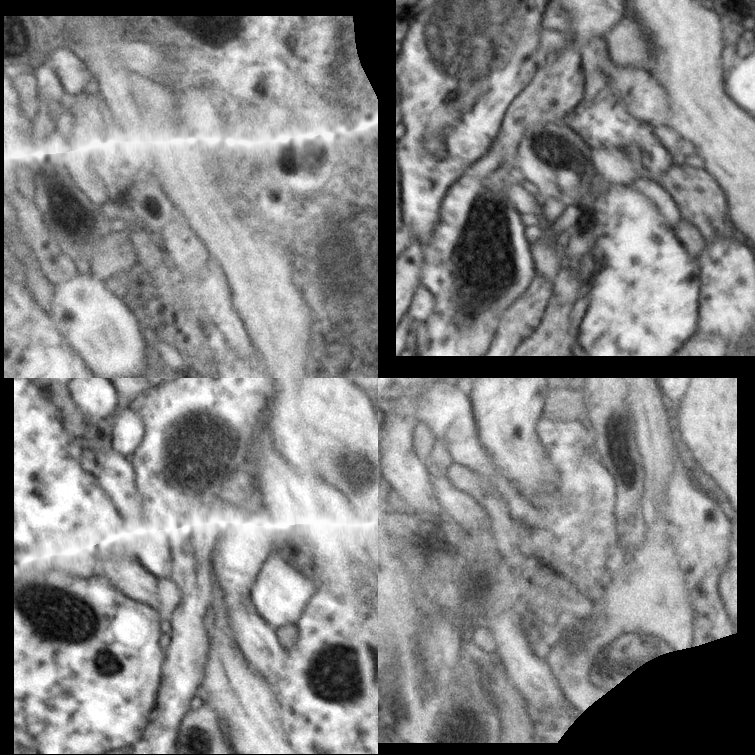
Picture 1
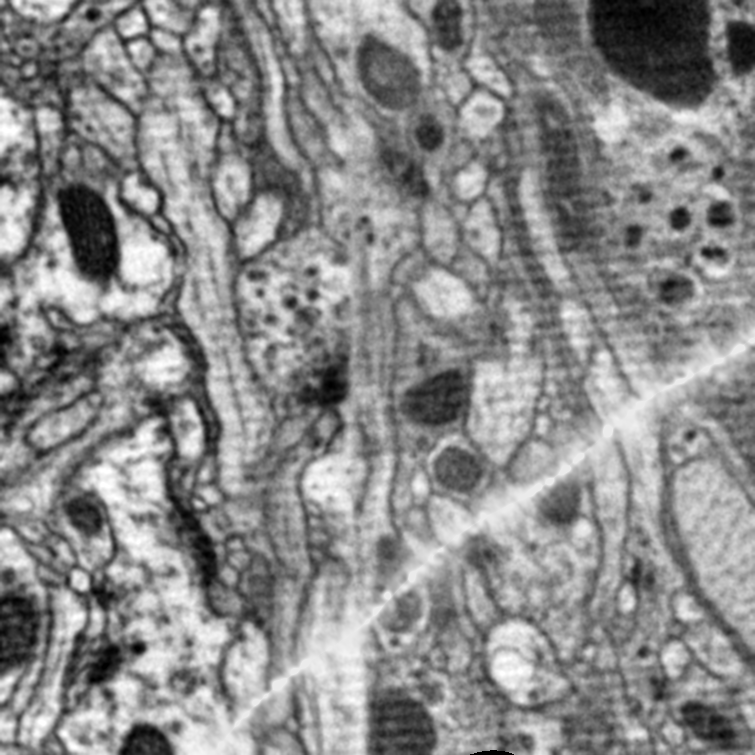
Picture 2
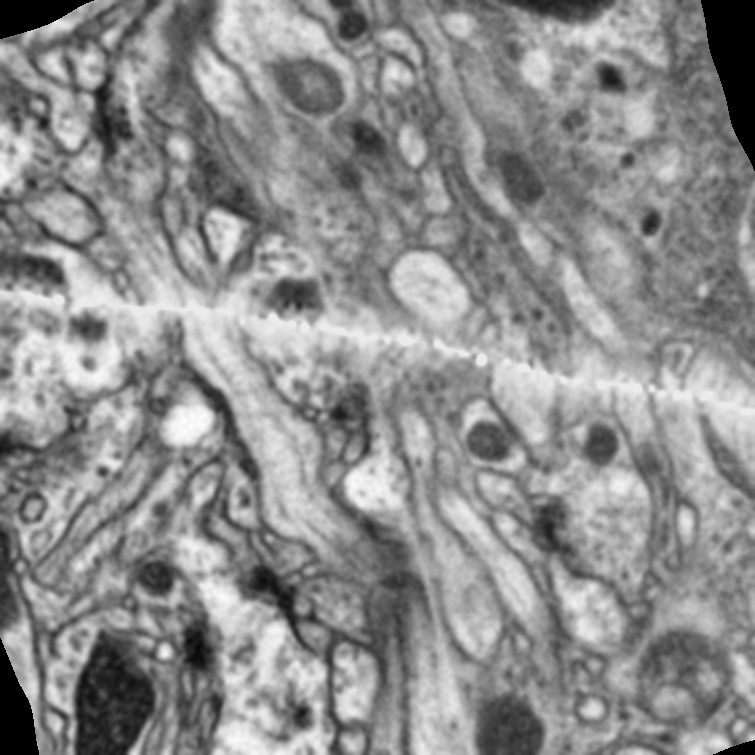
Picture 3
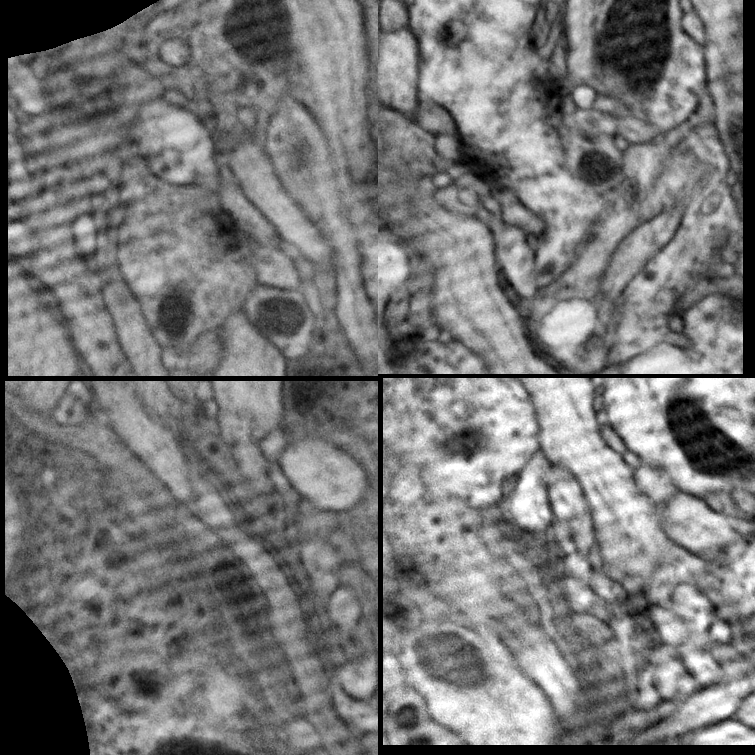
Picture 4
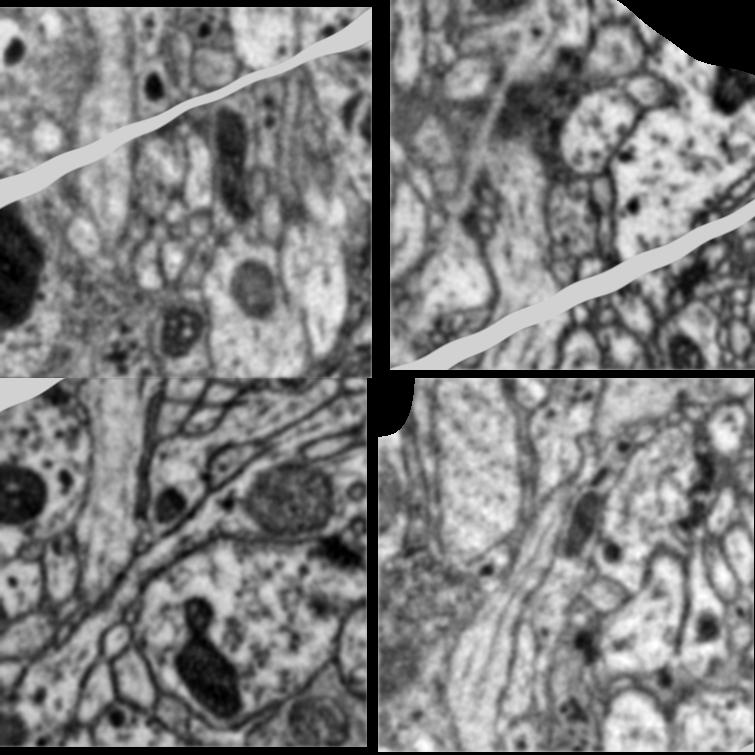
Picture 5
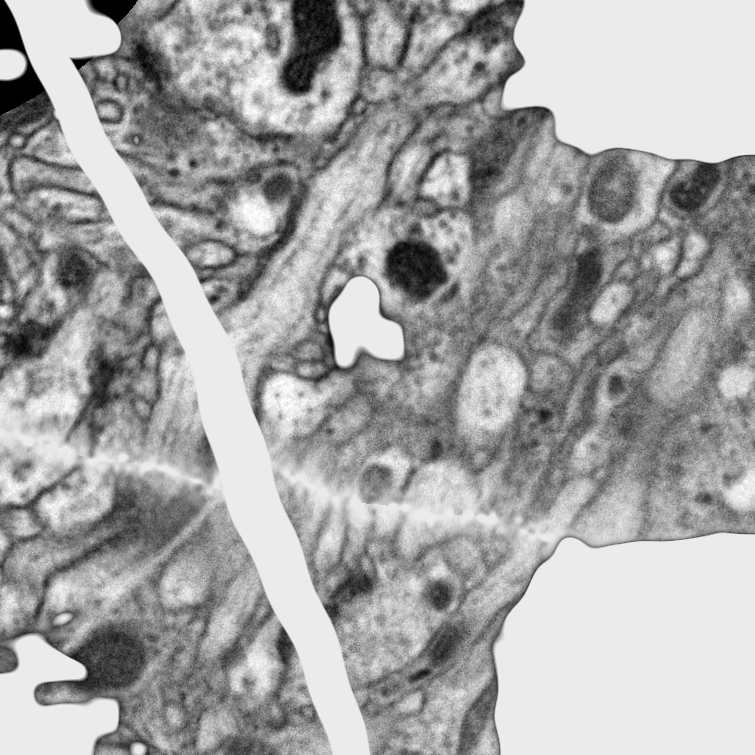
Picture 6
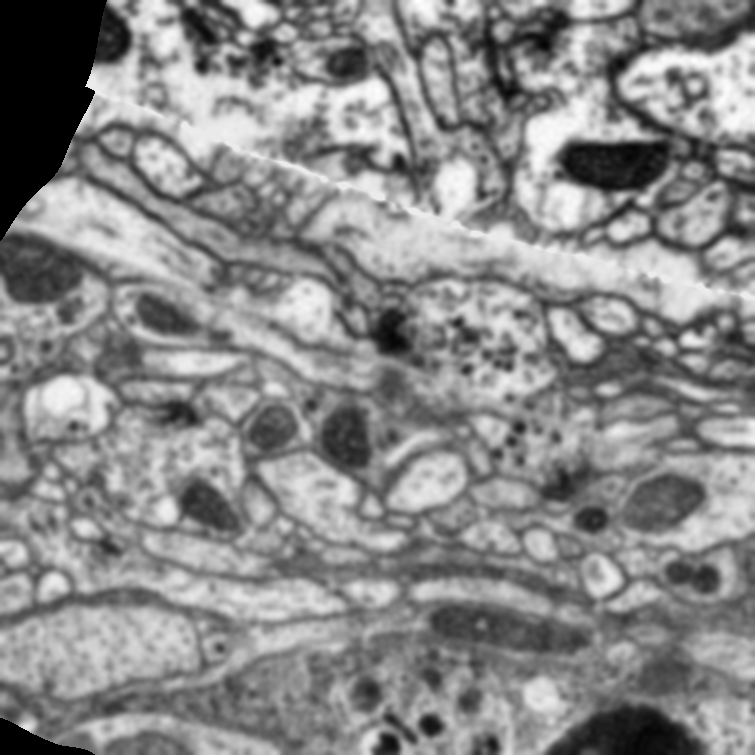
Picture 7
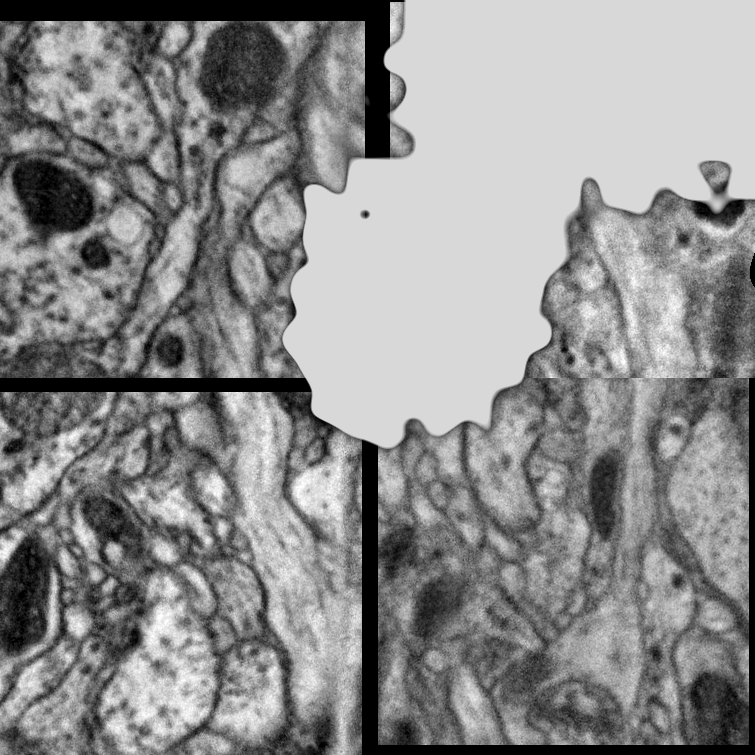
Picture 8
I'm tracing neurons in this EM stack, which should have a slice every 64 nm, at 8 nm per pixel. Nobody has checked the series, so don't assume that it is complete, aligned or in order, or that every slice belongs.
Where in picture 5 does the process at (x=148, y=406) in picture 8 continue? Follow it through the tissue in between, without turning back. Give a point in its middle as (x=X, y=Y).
(x=223, y=464)

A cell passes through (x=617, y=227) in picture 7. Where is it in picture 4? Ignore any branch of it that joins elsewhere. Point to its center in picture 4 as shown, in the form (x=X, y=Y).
(x=649, y=480)

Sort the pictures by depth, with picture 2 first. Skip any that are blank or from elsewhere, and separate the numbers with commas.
2, 7, 4, 3, 6, 5, 1, 8

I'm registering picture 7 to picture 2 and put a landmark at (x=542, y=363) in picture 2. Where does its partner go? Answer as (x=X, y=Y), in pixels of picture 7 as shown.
(x=343, y=546)

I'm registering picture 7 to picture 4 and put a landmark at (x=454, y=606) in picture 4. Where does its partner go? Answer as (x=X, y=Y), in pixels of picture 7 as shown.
(x=618, y=468)

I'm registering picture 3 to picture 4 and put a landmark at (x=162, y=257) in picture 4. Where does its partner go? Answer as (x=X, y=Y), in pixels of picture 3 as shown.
(x=609, y=503)

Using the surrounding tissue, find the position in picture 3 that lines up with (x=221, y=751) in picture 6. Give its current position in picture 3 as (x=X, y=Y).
(x=644, y=679)

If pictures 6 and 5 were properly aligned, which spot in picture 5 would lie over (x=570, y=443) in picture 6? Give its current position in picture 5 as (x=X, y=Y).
(x=544, y=737)

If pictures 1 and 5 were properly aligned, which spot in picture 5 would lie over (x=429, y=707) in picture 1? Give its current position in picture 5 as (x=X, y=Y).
(x=512, y=28)

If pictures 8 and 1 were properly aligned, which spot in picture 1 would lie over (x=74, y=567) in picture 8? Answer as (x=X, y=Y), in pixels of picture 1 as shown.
(x=533, y=204)

